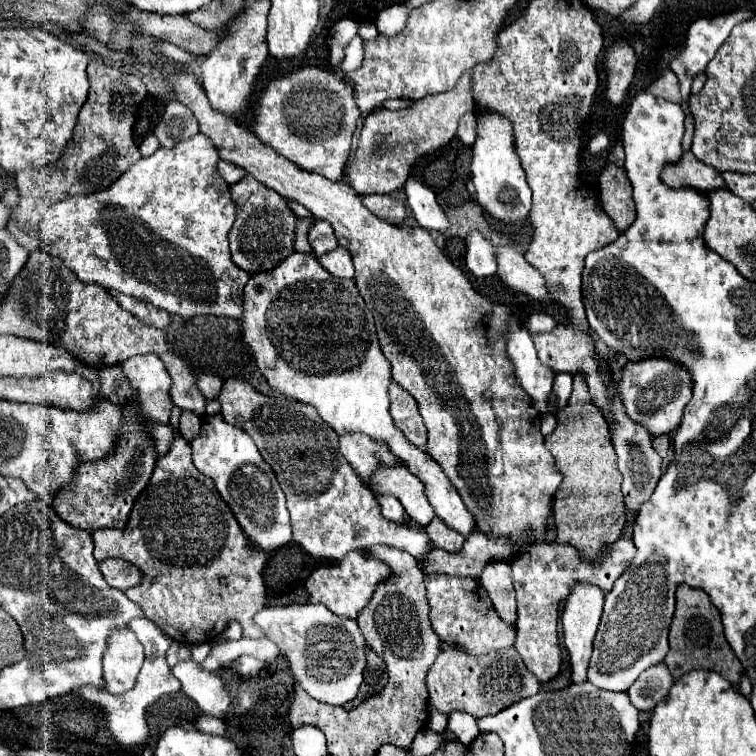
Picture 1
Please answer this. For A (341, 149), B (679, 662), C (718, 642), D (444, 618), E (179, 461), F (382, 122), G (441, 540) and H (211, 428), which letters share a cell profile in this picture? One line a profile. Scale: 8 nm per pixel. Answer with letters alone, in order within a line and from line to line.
A
B C
D
E
F
G
H

